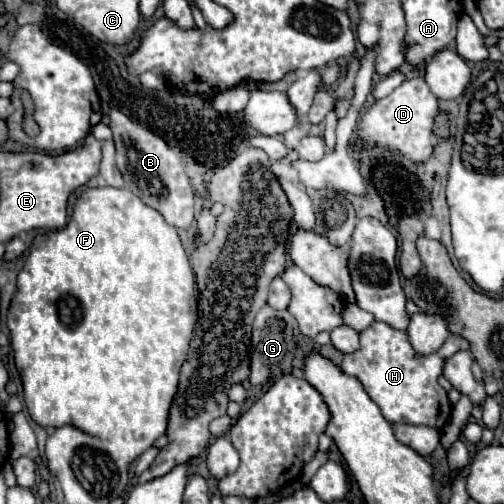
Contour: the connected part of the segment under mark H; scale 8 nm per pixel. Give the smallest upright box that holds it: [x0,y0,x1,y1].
[340,322,468,430]

